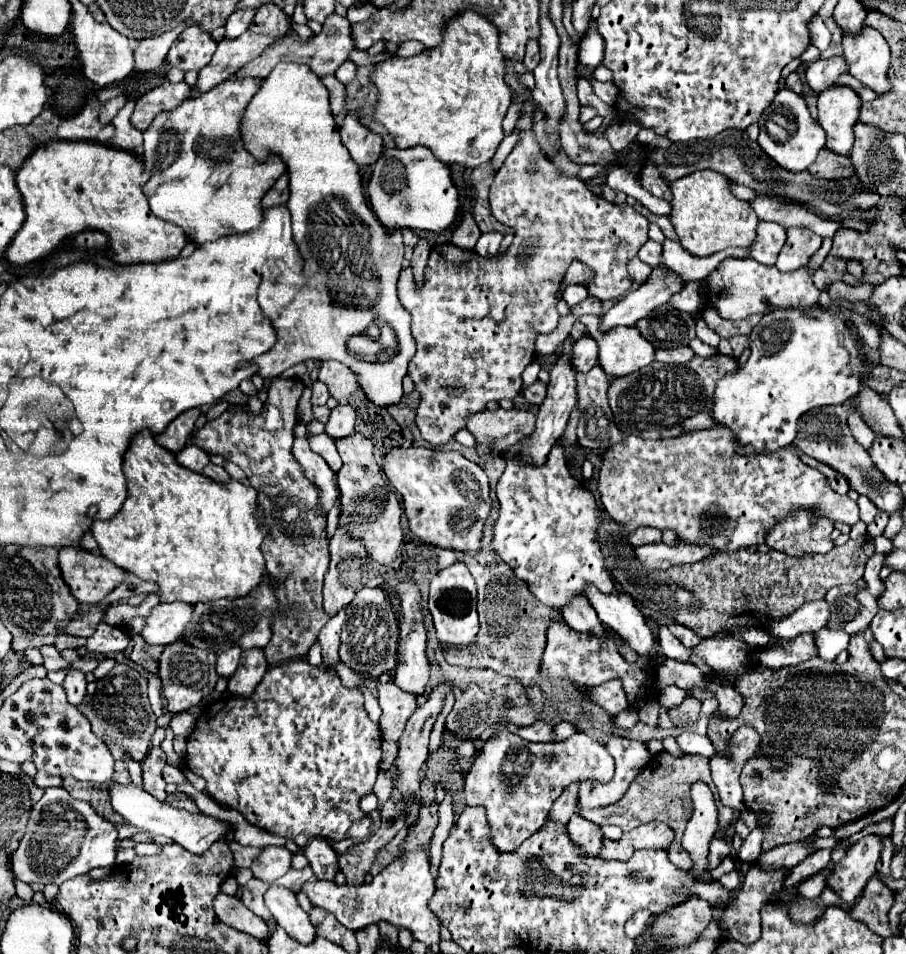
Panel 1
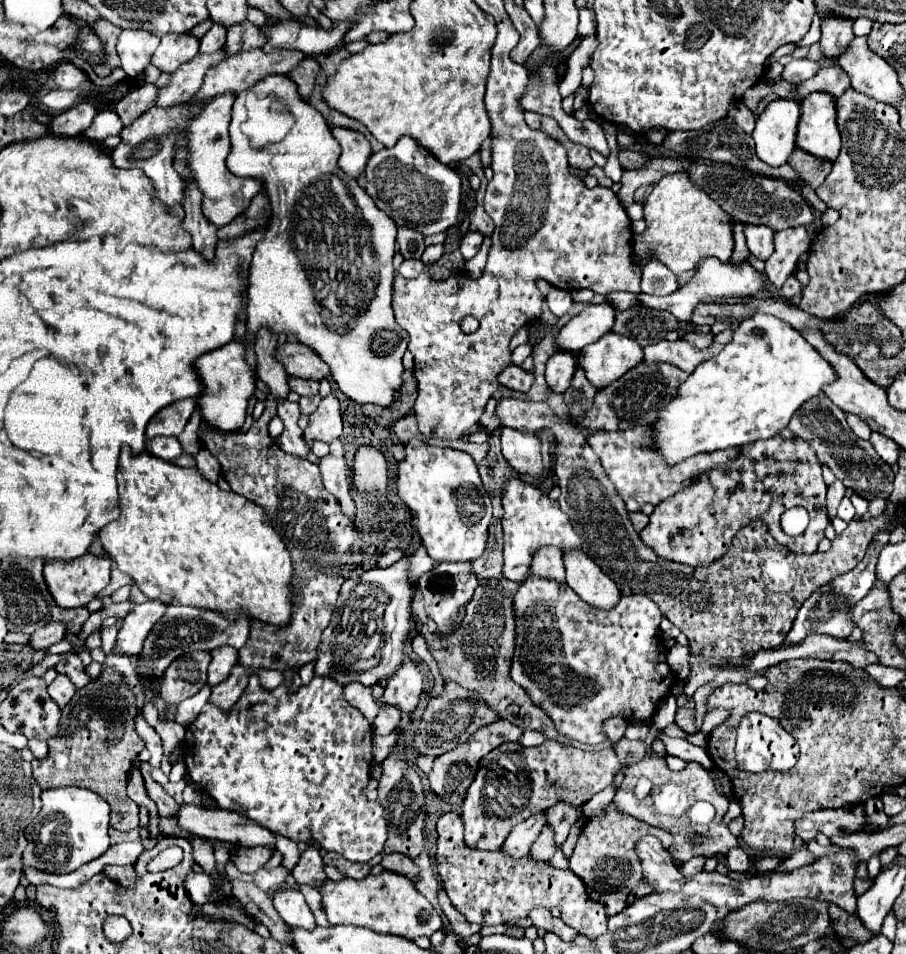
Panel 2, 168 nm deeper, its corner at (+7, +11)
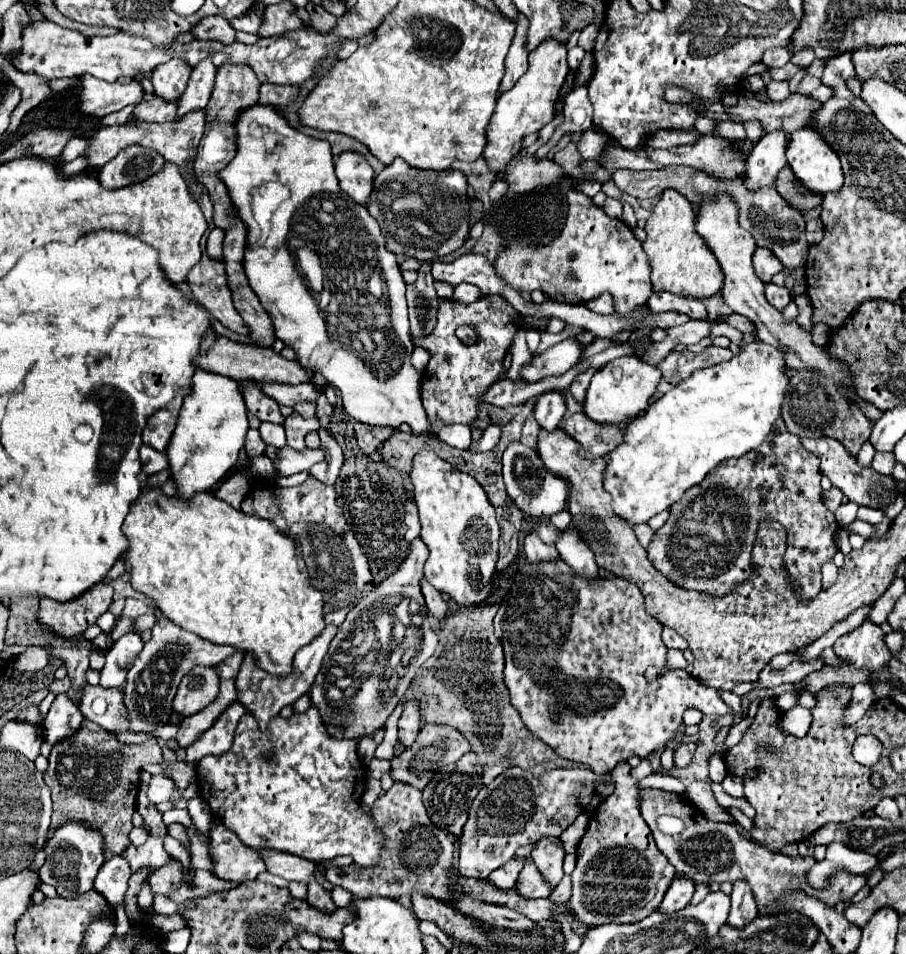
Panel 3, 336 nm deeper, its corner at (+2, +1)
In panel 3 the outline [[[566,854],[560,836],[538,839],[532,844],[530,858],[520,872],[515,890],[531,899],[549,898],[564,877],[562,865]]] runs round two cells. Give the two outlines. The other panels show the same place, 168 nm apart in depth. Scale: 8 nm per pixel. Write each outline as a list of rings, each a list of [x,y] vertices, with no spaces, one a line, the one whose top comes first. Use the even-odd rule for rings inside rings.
[[[542,837],[532,844],[530,858],[553,886],[564,877],[565,848],[559,837]]]
[[[527,858],[524,868],[520,872],[515,890],[521,895],[534,898],[549,898],[555,886],[545,879],[545,875],[538,869],[536,863],[531,858]]]

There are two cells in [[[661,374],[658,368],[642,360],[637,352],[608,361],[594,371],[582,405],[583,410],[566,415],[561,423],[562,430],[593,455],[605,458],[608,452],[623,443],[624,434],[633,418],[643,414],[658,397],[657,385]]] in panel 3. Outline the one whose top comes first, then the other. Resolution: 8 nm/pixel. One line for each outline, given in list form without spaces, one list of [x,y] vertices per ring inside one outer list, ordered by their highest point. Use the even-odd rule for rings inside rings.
[[[637,352],[608,361],[594,371],[582,405],[583,410],[597,423],[618,424],[635,418],[643,414],[649,404],[658,397],[657,385],[661,374],[658,368],[642,360]]]
[[[584,410],[566,415],[561,423],[562,430],[576,439],[584,449],[593,455],[605,458],[608,452],[614,451],[624,441],[624,434],[633,418],[618,424],[597,423],[586,415]]]

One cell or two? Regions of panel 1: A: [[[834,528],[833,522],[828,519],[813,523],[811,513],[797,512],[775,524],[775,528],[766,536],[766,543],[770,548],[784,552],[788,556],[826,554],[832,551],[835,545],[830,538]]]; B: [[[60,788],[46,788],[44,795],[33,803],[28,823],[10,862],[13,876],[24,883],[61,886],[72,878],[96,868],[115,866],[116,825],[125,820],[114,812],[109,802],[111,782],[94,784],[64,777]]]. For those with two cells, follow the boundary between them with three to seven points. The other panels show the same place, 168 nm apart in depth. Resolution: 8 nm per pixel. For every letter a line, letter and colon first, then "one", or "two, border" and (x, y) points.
A: one
B: two, border (61, 787), (74, 797), (86, 801), (100, 815), (115, 825)

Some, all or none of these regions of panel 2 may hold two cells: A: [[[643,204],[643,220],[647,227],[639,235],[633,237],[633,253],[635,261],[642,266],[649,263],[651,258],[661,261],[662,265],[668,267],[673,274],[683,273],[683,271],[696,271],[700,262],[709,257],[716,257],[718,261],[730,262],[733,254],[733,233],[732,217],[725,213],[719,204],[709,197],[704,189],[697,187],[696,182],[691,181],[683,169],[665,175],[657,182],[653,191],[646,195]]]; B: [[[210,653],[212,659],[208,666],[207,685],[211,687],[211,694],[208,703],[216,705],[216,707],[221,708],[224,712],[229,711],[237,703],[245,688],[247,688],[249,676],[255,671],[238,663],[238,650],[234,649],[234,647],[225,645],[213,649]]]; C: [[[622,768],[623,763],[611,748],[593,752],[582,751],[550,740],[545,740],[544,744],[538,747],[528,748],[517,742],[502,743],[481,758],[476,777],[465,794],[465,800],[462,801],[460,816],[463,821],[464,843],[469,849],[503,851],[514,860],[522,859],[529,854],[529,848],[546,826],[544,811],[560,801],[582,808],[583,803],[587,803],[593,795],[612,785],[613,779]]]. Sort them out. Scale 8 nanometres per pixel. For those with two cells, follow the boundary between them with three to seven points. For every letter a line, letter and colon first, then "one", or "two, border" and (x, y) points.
A: one
B: two, border (237, 662), (231, 668), (227, 678), (211, 688)
C: two, border (543, 812), (532, 814), (518, 822), (509, 831), (500, 850)

